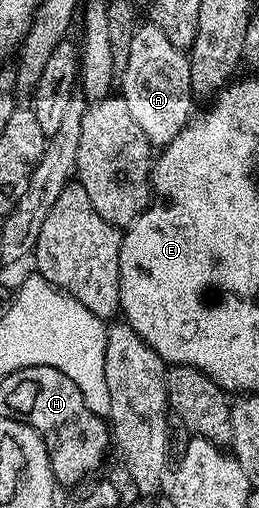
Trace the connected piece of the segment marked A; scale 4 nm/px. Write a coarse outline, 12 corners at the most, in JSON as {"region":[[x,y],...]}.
{"region":[[137,26],[120,93],[158,149],[188,124],[187,54]]}

